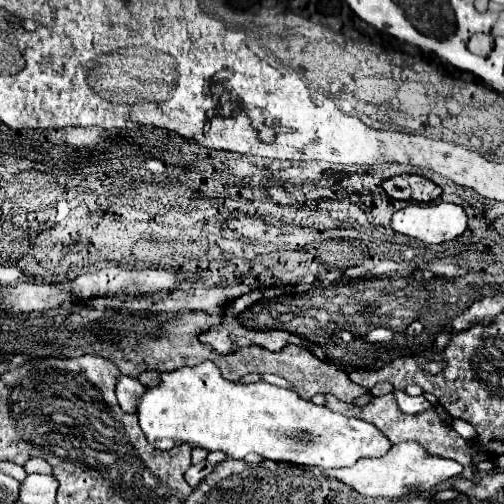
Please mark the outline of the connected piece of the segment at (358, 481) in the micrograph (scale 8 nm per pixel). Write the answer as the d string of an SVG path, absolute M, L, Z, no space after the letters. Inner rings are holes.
M401 442L395 444L385 456L381 458L363 458L351 468L335 468L335 470L323 470L327 478L335 478L347 486L351 486L355 492L367 498L401 498L411 492L431 492L441 482L447 482L449 478L455 478L463 472L463 466L455 460L441 458L435 454L429 454L419 442Z

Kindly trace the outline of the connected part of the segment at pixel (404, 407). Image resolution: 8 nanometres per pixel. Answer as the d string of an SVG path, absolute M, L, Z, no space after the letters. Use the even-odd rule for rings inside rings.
M393 390L393 396L395 396L395 400L397 400L399 410L405 412L405 414L419 414L419 412L425 412L425 410L433 408L433 406L425 400L425 396L409 396L409 394L405 394L403 390Z

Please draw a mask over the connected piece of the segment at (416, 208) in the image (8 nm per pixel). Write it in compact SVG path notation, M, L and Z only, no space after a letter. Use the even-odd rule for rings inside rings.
M409 204L393 214L391 228L425 244L443 244L467 230L467 216L457 204Z

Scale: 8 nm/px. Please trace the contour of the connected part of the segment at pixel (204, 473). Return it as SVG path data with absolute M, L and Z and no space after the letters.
M205 462L192 465L185 473L185 480L187 483L195 489L198 484L203 481L212 471L214 466L210 464L210 468L205 465Z

